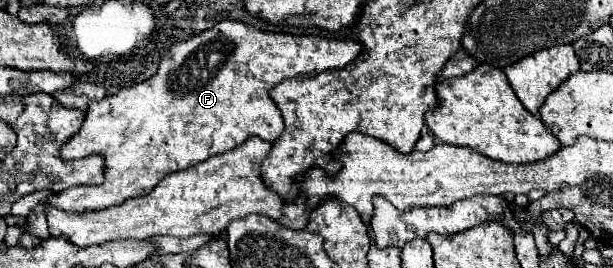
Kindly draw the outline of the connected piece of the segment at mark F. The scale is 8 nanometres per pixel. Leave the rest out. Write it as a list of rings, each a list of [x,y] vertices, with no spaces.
[[[223,20],[189,40],[173,44],[171,50],[161,58],[157,72],[149,76],[145,82],[129,84],[117,90],[115,94],[105,96],[101,102],[87,104],[85,120],[79,132],[71,136],[71,140],[67,140],[67,144],[63,144],[61,148],[61,160],[75,160],[91,154],[101,154],[105,160],[105,182],[101,186],[67,188],[59,194],[49,196],[25,218],[27,220],[25,232],[39,240],[51,238],[45,218],[47,204],[67,212],[105,210],[111,206],[119,206],[129,198],[149,194],[159,184],[159,180],[163,180],[167,174],[185,170],[211,156],[233,150],[239,144],[243,144],[247,138],[259,136],[261,140],[275,142],[283,132],[283,118],[279,108],[271,104],[273,100],[269,98],[267,92],[287,78],[313,76],[331,68],[341,70],[351,60],[355,60],[359,52],[361,52],[361,44],[355,40],[327,40],[327,38],[293,36],[281,32],[273,34],[273,32],[257,30],[255,26],[237,20]]]

